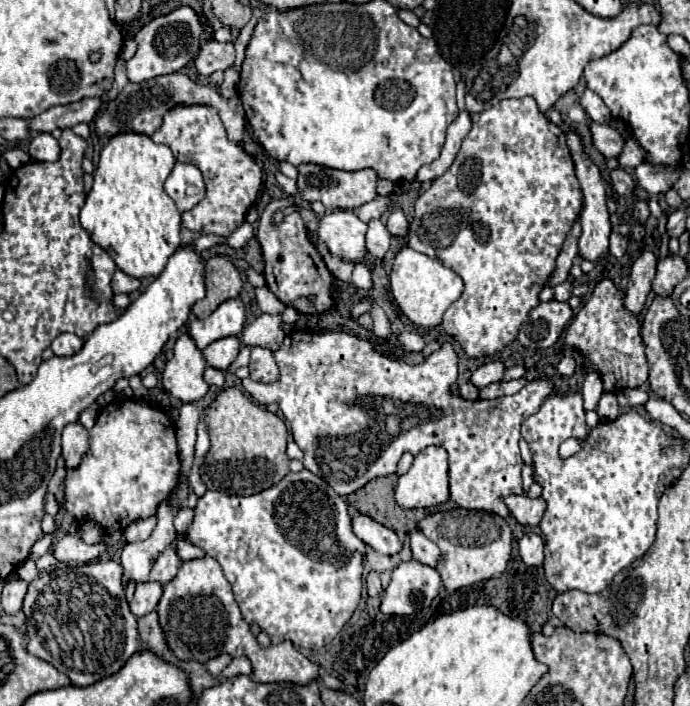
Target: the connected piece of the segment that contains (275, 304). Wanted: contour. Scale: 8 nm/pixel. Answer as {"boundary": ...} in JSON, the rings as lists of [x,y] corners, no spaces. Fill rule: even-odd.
{"boundary":[[[264,286],[264,288],[256,288],[256,300],[258,300],[258,306],[262,312],[266,314],[278,314],[282,316],[282,312],[286,310],[286,306]]]}

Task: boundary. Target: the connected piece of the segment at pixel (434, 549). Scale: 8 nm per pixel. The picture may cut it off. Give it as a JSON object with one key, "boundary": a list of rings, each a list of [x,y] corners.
{"boundary":[[[414,530],[410,534],[410,548],[412,548],[412,554],[418,562],[430,566],[430,568],[438,568],[438,562],[440,562],[440,550],[434,542],[430,542],[420,530]]]}

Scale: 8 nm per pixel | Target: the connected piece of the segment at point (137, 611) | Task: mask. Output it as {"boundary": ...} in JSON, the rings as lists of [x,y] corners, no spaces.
{"boundary":[[[146,582],[146,584],[138,584],[134,598],[130,602],[130,610],[134,616],[146,616],[148,612],[152,612],[158,606],[158,600],[162,596],[162,586],[158,582]]]}

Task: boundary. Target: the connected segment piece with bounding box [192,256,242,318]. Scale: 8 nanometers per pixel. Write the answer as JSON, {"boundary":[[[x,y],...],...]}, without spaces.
{"boundary":[[[214,256],[204,264],[206,296],[198,300],[192,312],[198,318],[208,318],[222,302],[238,298],[242,290],[242,278],[238,268],[228,260],[228,256]]]}

